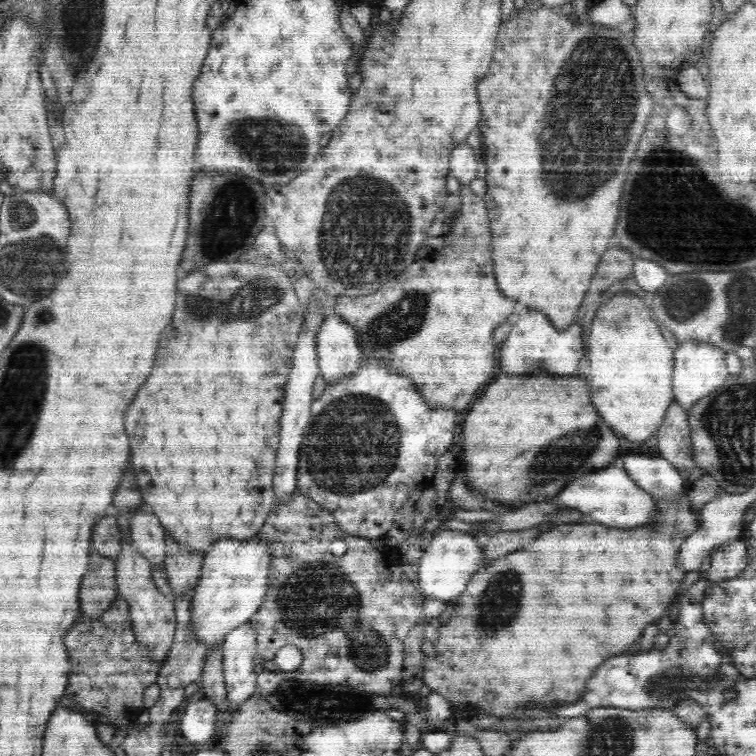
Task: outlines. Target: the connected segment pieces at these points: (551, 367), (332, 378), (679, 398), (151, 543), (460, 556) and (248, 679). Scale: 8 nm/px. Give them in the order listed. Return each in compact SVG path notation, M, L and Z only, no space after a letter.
M522 310L516 326L512 326L512 332L508 340L500 348L500 364L504 370L512 372L512 376L526 375L526 372L544 370L550 374L560 376L576 375L580 360L584 359L584 338L582 336L582 325L576 320L568 325L566 329L556 329L552 321L538 311Z
M334 312L324 318L316 340L319 374L326 384L336 384L360 368L361 350L355 332L351 326L337 319Z
M686 341L673 345L673 400L680 408L684 408L686 414L690 414L691 406L696 401L722 386L730 375L725 364L725 353L714 345L703 344L700 341Z
M144 506L138 507L130 514L130 535L132 543L144 559L150 561L154 568L162 568L166 560L165 530L160 520Z
M456 530L440 532L438 536L433 536L432 542L420 545L420 547L421 552L417 556L417 572L414 578L416 579L416 588L424 595L426 600L450 602L460 597L469 580L473 578L473 575L478 572L478 568L482 566L484 556L487 556L487 550L485 550L485 554L482 554L480 546L476 544L476 538L472 538L472 535L464 534L464 532L456 532Z
M250 622L240 624L222 640L222 645L223 675L228 699L226 724L228 724L237 706L248 700L252 693L257 692L257 673L254 671L254 666L259 660L256 629Z

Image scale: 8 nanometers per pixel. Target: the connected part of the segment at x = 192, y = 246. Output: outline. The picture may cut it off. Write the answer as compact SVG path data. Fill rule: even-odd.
M196 170L191 182L189 196L188 236L184 252L179 264L180 274L196 270L197 267L212 262L212 258L224 258L224 262L232 262L232 258L243 258L244 253L254 246L256 235L268 222L265 214L266 189L258 180L250 179L235 172L209 172Z

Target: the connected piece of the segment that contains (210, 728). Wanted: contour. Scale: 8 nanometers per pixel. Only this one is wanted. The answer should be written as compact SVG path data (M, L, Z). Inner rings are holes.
M209 698L190 703L178 721L178 728L188 744L197 748L212 743L215 734L217 710Z

